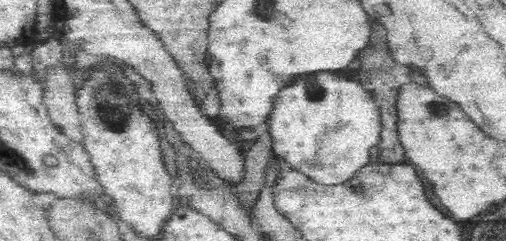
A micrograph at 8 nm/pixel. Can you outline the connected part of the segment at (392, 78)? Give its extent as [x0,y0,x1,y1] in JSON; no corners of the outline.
[345,23,421,163]

